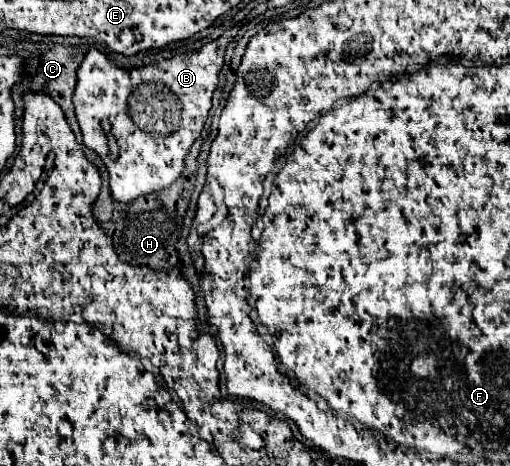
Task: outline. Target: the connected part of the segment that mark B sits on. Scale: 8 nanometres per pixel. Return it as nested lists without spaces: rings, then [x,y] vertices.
[[[210,41],[202,49],[176,55],[172,59],[148,63],[144,67],[126,71],[112,65],[104,53],[90,49],[78,69],[78,85],[74,91],[76,119],[82,129],[84,145],[100,155],[110,173],[112,199],[120,203],[130,203],[148,193],[168,187],[174,179],[180,177],[184,169],[184,159],[192,143],[200,137],[204,121],[212,107],[212,95],[218,87],[218,75],[224,65],[226,43]]]

